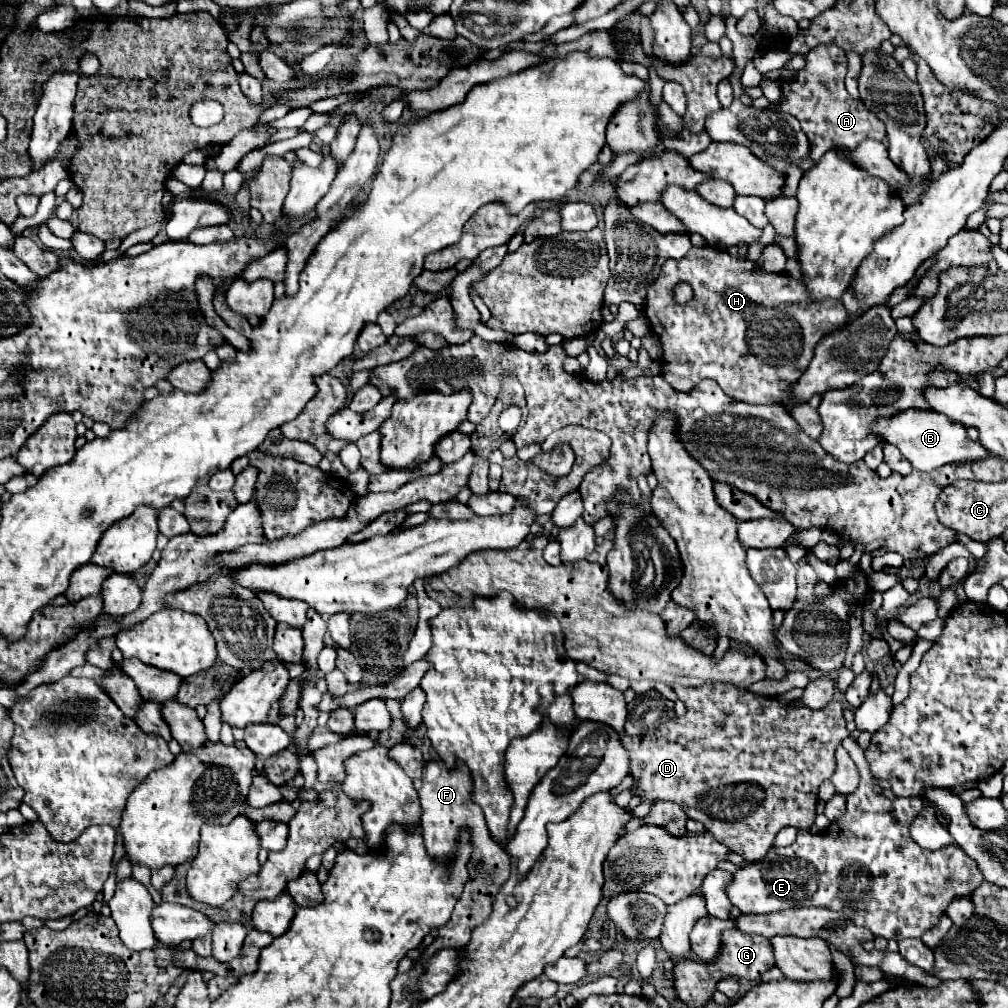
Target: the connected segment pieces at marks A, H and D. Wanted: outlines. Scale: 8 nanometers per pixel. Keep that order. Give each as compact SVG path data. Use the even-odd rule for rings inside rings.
M820 44L808 53L808 64L802 71L796 73L796 77L792 81L780 81L780 91L782 91L780 101L768 105L768 109L784 111L800 121L802 131L806 133L806 137L812 143L812 159L816 159L816 161L832 145L854 149L854 147L858 147L858 143L862 143L868 137L878 139L878 141L882 141L886 137L884 123L874 113L870 113L862 101L856 101L848 95L848 91L844 87L846 69L848 69L846 55L840 47ZM788 89L798 89L798 91L788 91ZM814 91L818 93L818 97L812 95Z
M694 247L682 259L668 259L662 265L660 277L648 287L644 313L662 343L662 377L676 391L690 391L700 379L710 377L728 397L754 405L786 403L786 387L808 367L822 335L848 321L846 309L838 299L812 301L802 281L786 273L766 273L756 263L734 259L724 249L714 247ZM680 283L688 283L694 291L694 297L684 305L674 299L674 287Z
M660 681L653 683L657 691L673 702L678 695L678 699L686 705L686 715L662 723L654 733L622 737L630 751L630 771L636 779L640 779L636 793L644 793L644 801L662 799L682 805L690 819L702 821L720 843L724 843L730 851L740 853L750 863L766 857L774 835L782 827L792 825L796 829L810 829L814 825L818 787L834 773L834 751L840 741L850 735L838 701L830 701L824 709L812 711L802 707L798 701L784 705L772 697L742 693L734 685L726 683L672 688Z

